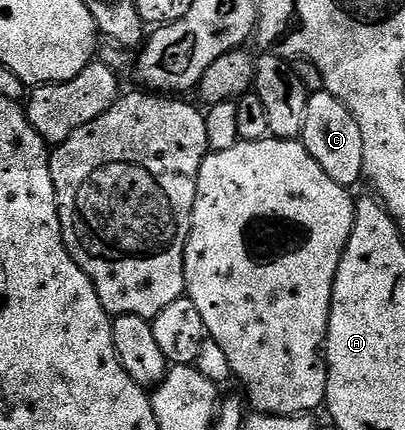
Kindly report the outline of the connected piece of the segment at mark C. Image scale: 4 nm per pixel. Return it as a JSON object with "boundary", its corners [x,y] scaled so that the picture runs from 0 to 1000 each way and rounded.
{"boundary":[[[785,207],[765,219],[758,244],[758,281],[748,291],[741,328],[753,335],[758,356],[768,356],[768,365],[778,365],[788,393],[798,393],[798,402],[807,402],[807,412],[817,412],[817,421],[827,421],[854,440],[872,440],[881,423],[894,423],[901,405],[896,393],[896,309],[886,309],[881,277],[862,260],[857,244],[847,244],[847,235],[837,235],[812,212]]]}

